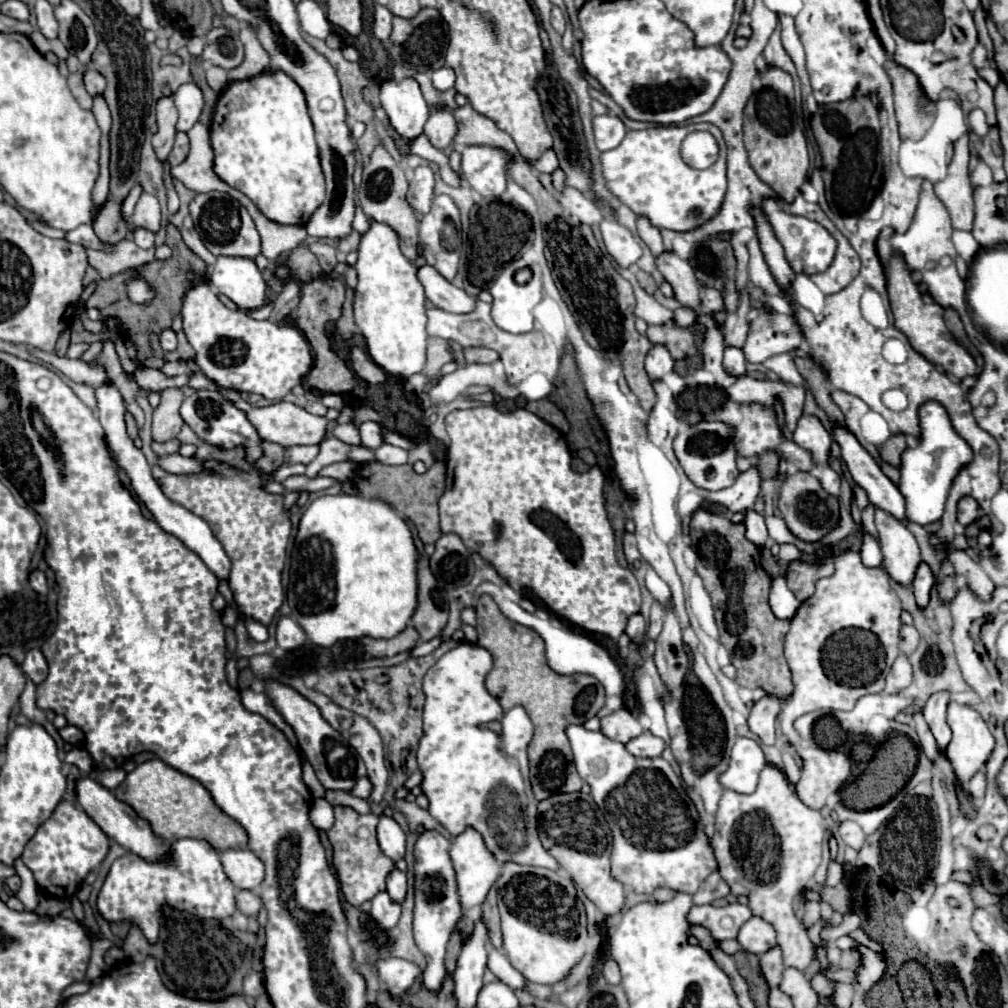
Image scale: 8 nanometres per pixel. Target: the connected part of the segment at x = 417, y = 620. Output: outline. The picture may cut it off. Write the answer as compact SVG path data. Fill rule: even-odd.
M418 566L418 608L412 616L412 624L420 634L422 642L428 642L440 636L448 620L448 610L440 610L434 600L436 580L430 572L430 566Z

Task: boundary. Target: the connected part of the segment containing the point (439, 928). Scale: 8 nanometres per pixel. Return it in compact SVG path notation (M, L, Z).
M424 832L414 848L414 870L416 870L416 882L414 882L414 896L416 896L416 906L414 906L414 940L416 946L424 952L426 956L426 970L424 970L424 988L438 992L442 986L442 980L446 976L444 968L444 952L446 944L450 940L450 934L456 928L456 922L462 916L462 906L456 894L456 884L454 884L454 868L448 856L450 840L446 840L438 832Z

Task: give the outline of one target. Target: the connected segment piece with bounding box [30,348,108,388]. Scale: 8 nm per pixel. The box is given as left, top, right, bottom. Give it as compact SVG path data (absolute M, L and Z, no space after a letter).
M30 348L30 354L36 356L42 362L52 364L56 370L60 370L64 376L68 376L70 380L90 386L90 388L98 388L108 380L108 374L104 370L104 366L96 366L84 360L72 360L72 358L60 358L54 352L42 352L38 348Z

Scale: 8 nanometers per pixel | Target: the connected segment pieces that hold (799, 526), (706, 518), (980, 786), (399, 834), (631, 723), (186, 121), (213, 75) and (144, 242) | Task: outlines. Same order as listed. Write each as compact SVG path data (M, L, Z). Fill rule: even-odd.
M796 472L784 478L778 496L778 510L792 534L806 542L822 538L838 522L838 498L830 496L810 472Z
M696 510L692 514L690 538L692 538L692 548L698 554L700 562L706 568L710 568L712 572L716 572L716 578L718 578L718 586L708 588L708 594L710 594L712 604L714 604L714 618L716 618L716 626L720 630L720 642L728 648L728 652L732 656L732 664L738 672L736 680L746 688L756 688L756 686L764 688L768 694L772 694L776 698L788 696L792 692L792 676L790 676L788 664L784 660L782 644L784 644L784 636L790 628L790 622L778 620L768 606L770 576L760 566L760 548L754 546L750 540L746 540L744 524L734 524L734 522L730 522L722 516L710 514L706 510Z
M984 772L976 774L972 778L972 782L968 784L968 792L974 796L974 798L984 798L984 790L986 790L986 776Z
M380 816L378 822L378 842L382 852L392 858L394 862L404 858L406 854L406 834L404 830L398 826L398 822L390 816Z
M616 710L610 716L602 718L602 734L610 740L618 740L622 744L628 744L632 738L640 736L644 730L640 722L628 712L628 710Z
M194 82L180 86L178 92L174 92L174 104L178 110L176 130L188 132L198 122L198 116L200 116L202 106L204 106L200 88Z
M208 66L206 68L206 82L212 90L222 90L226 84L226 70L218 66Z
M136 228L136 230L134 230L134 242L136 242L140 248L152 248L152 246L154 246L154 234L152 234L150 230Z

